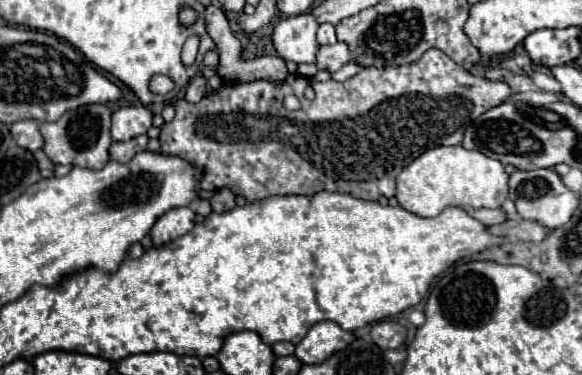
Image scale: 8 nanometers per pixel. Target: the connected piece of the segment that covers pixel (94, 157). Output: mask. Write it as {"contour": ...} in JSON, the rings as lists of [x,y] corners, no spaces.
{"contour":[[[83,105],[75,111],[67,111],[59,121],[41,123],[45,137],[45,155],[59,165],[77,165],[87,169],[101,169],[109,161],[111,145],[111,111],[105,105]]]}

